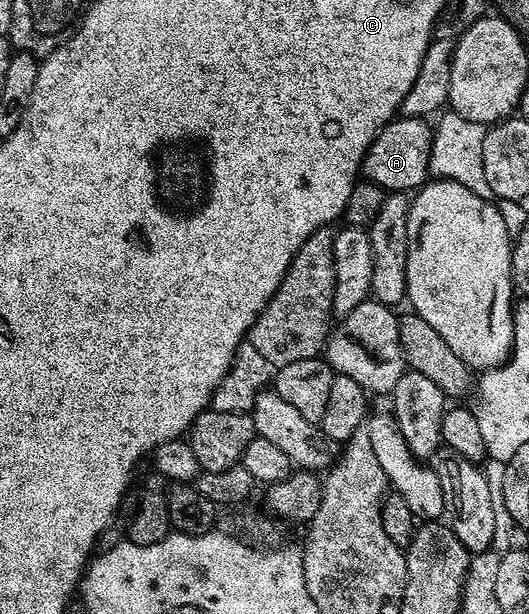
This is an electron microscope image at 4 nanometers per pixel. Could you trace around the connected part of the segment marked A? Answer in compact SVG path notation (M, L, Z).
M398 115L389 121L371 142L361 164L364 179L370 184L378 184L386 193L412 193L430 179L429 155L433 145L433 128L428 119L419 116Z

